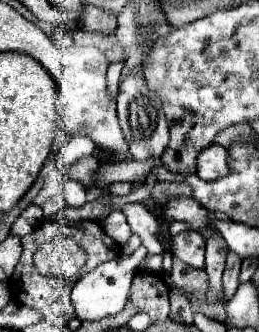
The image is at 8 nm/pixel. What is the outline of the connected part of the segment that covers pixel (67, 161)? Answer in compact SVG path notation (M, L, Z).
M79 135L79 137L69 139L69 141L63 145L63 151L61 151L59 157L57 157L57 161L59 161L59 165L61 165L63 173L65 173L65 177L67 177L67 173L69 173L69 167L71 167L75 161L79 161L81 157L91 155L93 149L95 149L95 145L93 145L93 141L91 141L89 137Z

